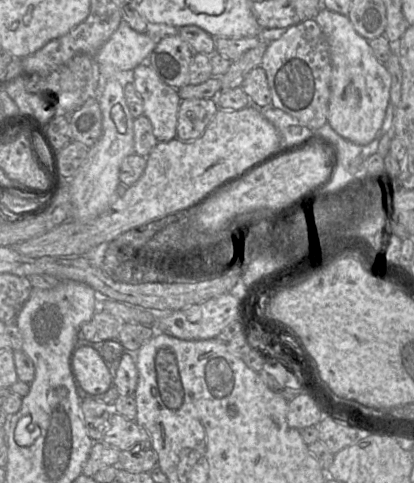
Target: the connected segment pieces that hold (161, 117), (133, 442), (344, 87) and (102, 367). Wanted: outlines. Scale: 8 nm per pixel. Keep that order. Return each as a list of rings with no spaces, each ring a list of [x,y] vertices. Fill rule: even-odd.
[[[146,62],[138,65],[133,75],[133,84],[143,101],[143,115],[150,120],[158,142],[177,138],[177,116],[181,101],[177,89],[163,82]]]
[[[112,413],[109,430],[102,441],[120,451],[152,448],[149,433],[136,421],[130,421],[118,413]]]
[[[323,7],[314,19],[326,37],[331,59],[327,122],[344,139],[367,145],[383,125],[390,101],[391,75],[373,54],[369,41],[356,32],[347,15]]]
[[[81,346],[75,349],[71,360],[76,388],[80,387],[88,395],[104,394],[110,387],[111,376],[99,353],[92,347]]]

